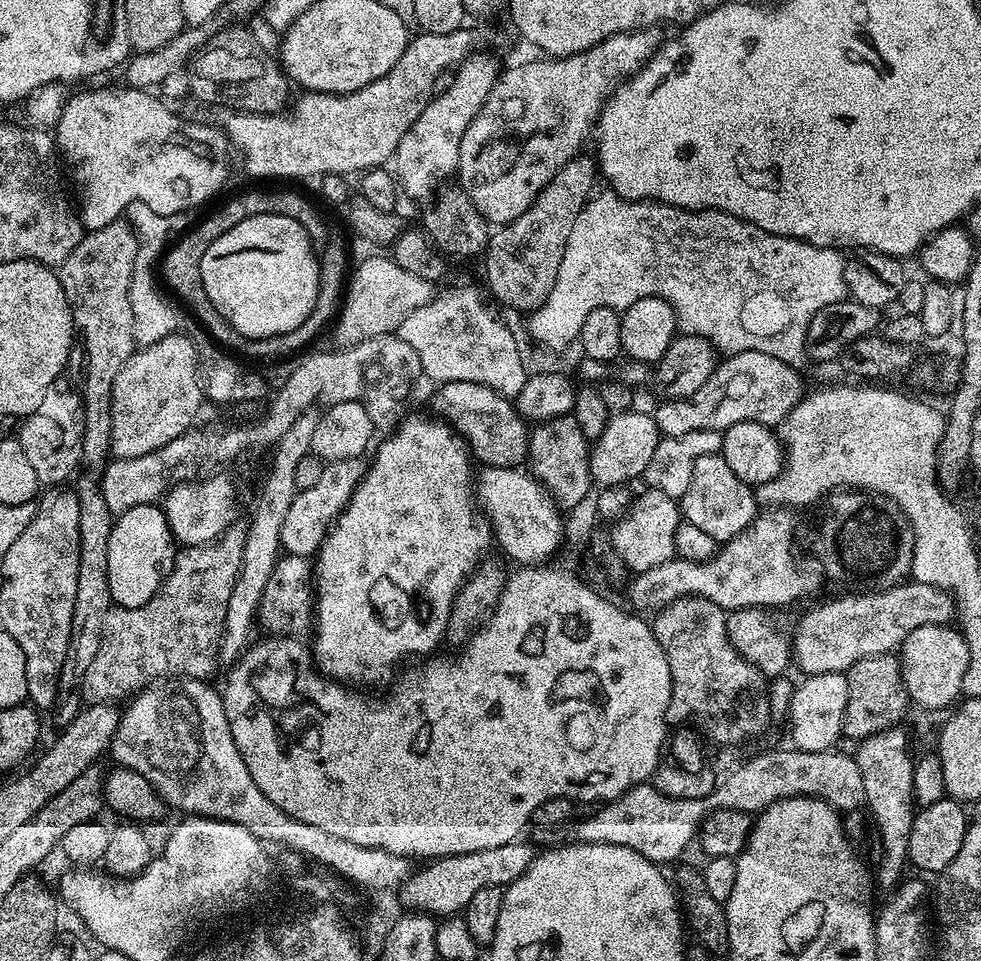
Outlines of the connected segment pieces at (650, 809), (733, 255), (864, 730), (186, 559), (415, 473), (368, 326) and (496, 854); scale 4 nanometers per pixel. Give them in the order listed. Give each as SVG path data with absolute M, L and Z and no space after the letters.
M794 746L787 747L752 757L730 776L723 777L716 789L702 799L670 798L653 783L636 784L618 799L603 803L598 812L584 819L576 828L575 839L585 844L628 846L664 866L695 841L705 817L719 809L756 814L775 801L792 796L818 797L840 812L859 810L865 805L862 772L853 755L837 750L804 751Z
M611 190L593 195L585 204L584 209L578 214L574 222L574 230L570 230L570 238L566 242L566 250L562 254L561 266L558 267L557 280L546 302L538 309L534 309L527 317L528 332L540 344L560 352L563 348L573 347L574 338L579 337L582 330L582 322L586 322L597 310L623 310L629 308L634 302L642 298L657 296L662 298L674 310L676 323L679 331L685 336L701 336L706 338L721 353L731 354L734 352L761 352L770 354L786 364L799 365L800 359L805 359L806 345L808 342L808 327L818 314L826 306L836 304L845 299L846 289L844 284L843 270L845 257L834 248L819 248L813 244L807 244L804 240L795 240L792 236L775 236L758 226L754 226L749 220L743 220L737 216L731 216L725 212L718 212L714 208L675 208L673 204L662 204L650 200L623 200Z
M895 655L862 658L848 668L846 675L849 697L846 701L843 725L845 737L849 736L853 742L859 742L901 723L904 711L910 708L910 701L902 678L900 661Z
M231 524L217 540L211 540L208 544L181 547L176 553L176 561L170 574L164 579L154 598L150 598L150 602L140 608L113 606L106 614L106 622L102 622L102 646L98 646L98 654L94 657L94 662L90 662L90 670L86 670L86 678L80 691L83 703L89 705L110 704L124 699L127 701L153 682L160 682L165 678L207 681L208 675L218 668L226 608L230 606L230 592L234 590L234 582L238 578L241 551L241 525Z
M405 415L404 419L391 429L390 434L380 445L375 445L371 453L372 464L367 465L366 471L360 478L350 502L340 512L340 517L328 529L328 535L320 543L320 550L314 557L314 633L316 641L311 641L310 648L314 653L314 663L323 675L337 682L352 682L348 680L384 680L396 668L399 660L407 656L427 657L435 653L436 648L445 639L448 630L448 619L454 606L454 598L464 587L465 580L472 575L474 569L485 559L484 551L493 547L494 535L492 525L487 516L478 507L474 495L474 468L470 449L451 426L435 415L412 416Z
M368 256L356 269L351 269L342 293L342 303L335 317L337 349L352 348L358 342L378 338L378 334L395 333L400 324L414 310L426 306L434 299L433 281L414 278L406 274L389 258Z
M513 842L506 846L494 846L494 850L478 850L470 854L442 856L433 859L424 871L413 871L405 884L398 889L400 900L405 909L426 912L433 918L447 918L463 913L464 908L478 894L487 888L507 888L528 869L530 862L537 856L537 849L528 844Z

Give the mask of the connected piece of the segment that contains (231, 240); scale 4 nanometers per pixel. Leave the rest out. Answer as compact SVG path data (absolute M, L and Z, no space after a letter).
M278 214L251 216L238 222L238 226L226 230L226 234L222 234L222 238L218 238L202 257L202 286L206 286L210 302L218 314L222 314L222 318L238 330L238 334L249 336L252 340L286 334L302 326L314 310L319 285L320 262L308 231L294 222L294 218Z

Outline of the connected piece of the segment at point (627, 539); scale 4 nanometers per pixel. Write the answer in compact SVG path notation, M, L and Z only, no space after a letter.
M648 488L640 497L636 496L628 510L611 525L610 543L633 573L654 570L654 566L662 566L662 562L676 556L676 535L681 523L679 503L671 496Z

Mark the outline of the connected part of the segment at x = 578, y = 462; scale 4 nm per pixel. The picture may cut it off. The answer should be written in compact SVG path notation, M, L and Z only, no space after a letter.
M572 414L555 416L552 420L537 423L531 429L528 438L527 467L531 475L544 485L544 489L552 495L552 499L561 509L567 510L578 506L578 502L582 502L582 498L586 498L593 491L594 481L590 468L589 449L590 442L583 436L582 429Z

